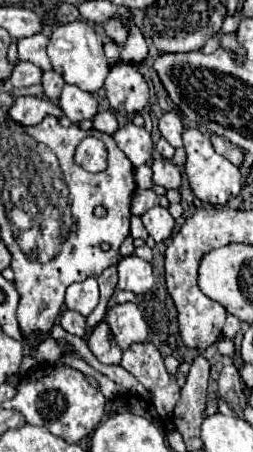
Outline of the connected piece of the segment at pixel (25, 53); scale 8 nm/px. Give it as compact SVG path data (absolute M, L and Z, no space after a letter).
M36 33L32 37L24 37L18 41L18 61L30 61L42 71L52 69L50 59L46 55L46 45L48 37L44 33Z

